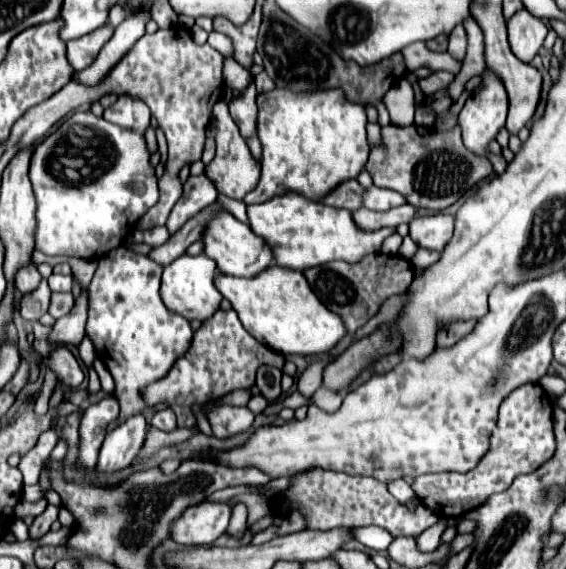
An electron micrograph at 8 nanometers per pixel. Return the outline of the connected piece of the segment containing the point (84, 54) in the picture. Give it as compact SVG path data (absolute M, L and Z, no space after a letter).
M111 24L101 26L99 30L93 30L91 34L85 34L83 38L67 42L67 58L75 70L83 70L89 64L93 64L95 56L103 48L103 44L113 36L115 28Z

